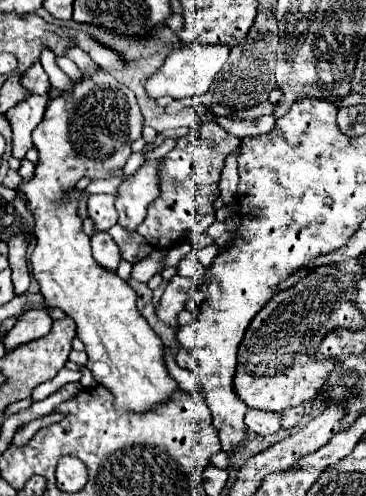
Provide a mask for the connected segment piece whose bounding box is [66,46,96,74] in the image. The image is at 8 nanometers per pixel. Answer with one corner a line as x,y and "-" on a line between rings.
72,46
72,48
68,48
68,52
66,52
66,58
70,58
84,74
92,74
94,70
96,70
96,64
88,58
88,54
84,54
84,50
80,50
78,46

